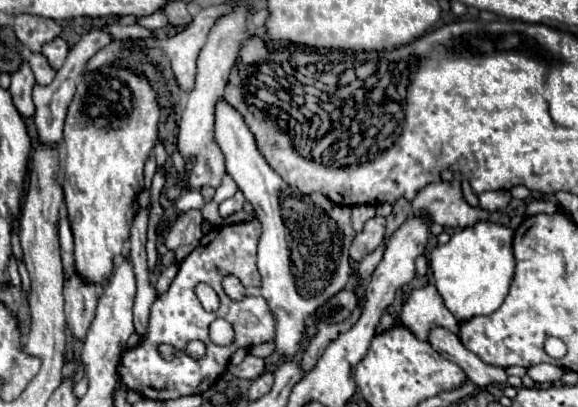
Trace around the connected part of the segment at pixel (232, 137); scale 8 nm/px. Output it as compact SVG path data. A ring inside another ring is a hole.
M224 97L216 103L214 121L214 141L226 159L226 171L232 175L244 197L254 205L254 213L262 223L258 243L258 271L262 275L262 285L256 293L266 299L274 315L276 353L294 357L304 339L306 319L348 285L352 273L348 247L356 235L350 225L350 207L334 205L326 211L296 187L292 189L268 165L244 117Z

